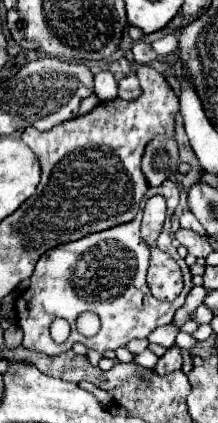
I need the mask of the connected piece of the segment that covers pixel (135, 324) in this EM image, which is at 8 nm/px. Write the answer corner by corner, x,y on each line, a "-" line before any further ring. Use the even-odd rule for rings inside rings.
164,180
158,188
148,188
142,204
154,194
164,196
166,204
168,204
166,222
164,222
162,234
156,240
156,248
168,252
182,268
182,274
184,274
182,294
174,302
160,302
152,296
152,292
146,284
146,270
148,270
152,246
140,238
142,212
138,212
136,218
126,224
118,224
108,230
88,234
76,242
56,246
56,248
48,250
44,256
40,256
40,260
34,268
34,274
30,276
30,288
16,300
18,324
24,332
22,346
54,356
54,354
62,354
62,352
70,350
74,342
82,342
88,348
104,352
104,350
116,350
120,346
126,346
134,338
146,338
158,326
172,322
174,312
184,304
184,298
186,298
188,290
192,288
192,274
190,274
188,264
178,256
178,252
170,240
170,216
174,214
176,206
178,206
178,186
172,180
-
88,310
96,312
102,322
100,332
92,338
84,338
76,330
76,318
-
56,318
68,320
68,324
72,328
68,340
62,344
56,344
50,336
50,324

